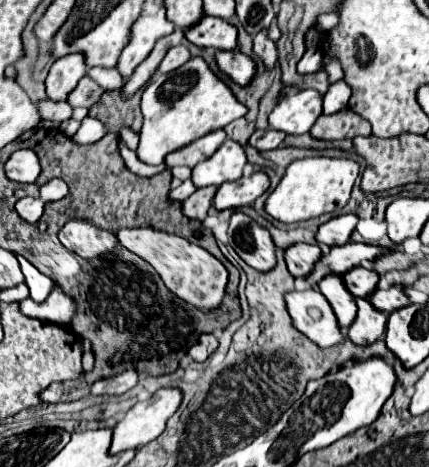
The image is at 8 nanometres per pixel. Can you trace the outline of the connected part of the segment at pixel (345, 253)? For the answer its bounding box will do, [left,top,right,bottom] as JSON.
[305,242,387,286]

